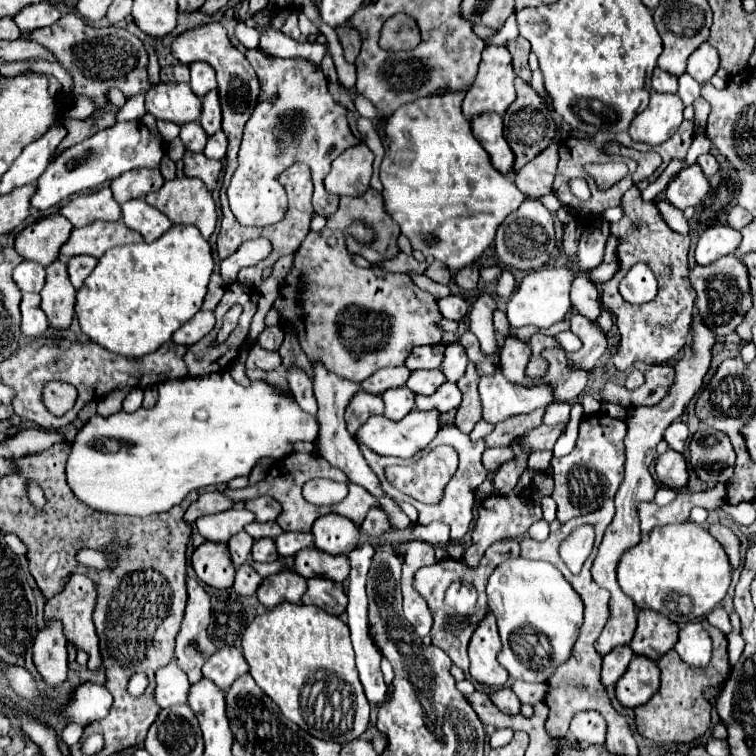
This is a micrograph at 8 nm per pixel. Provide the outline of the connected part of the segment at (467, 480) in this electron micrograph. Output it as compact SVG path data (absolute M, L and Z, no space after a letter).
M446 425L446 427L442 427L442 429L438 431L438 435L436 435L436 441L448 443L450 447L454 447L456 453L458 453L458 461L460 461L460 463L458 463L458 469L456 469L456 473L452 475L450 483L448 483L446 489L444 489L444 501L440 501L440 503L436 503L436 505L426 505L426 503L414 501L414 507L416 507L418 513L420 513L420 523L422 523L422 525L428 525L428 523L432 523L432 521L444 521L444 523L448 523L450 526L450 539L452 539L452 541L460 541L460 539L466 535L466 531L468 531L468 527L470 527L470 521L472 521L474 493L476 493L478 485L486 479L486 473L484 473L484 467L482 467L482 461L480 461L480 457L482 457L482 453L484 453L486 445L484 445L484 441L472 443L470 437L464 435L456 425Z

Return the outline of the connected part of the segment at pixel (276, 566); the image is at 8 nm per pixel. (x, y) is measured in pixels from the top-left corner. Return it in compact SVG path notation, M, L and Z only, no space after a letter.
M252 561L250 565L252 565L252 567L258 571L258 575L262 575L262 577L268 577L268 575L278 573L278 571L284 569L280 561L274 561L274 563L256 563L256 561Z

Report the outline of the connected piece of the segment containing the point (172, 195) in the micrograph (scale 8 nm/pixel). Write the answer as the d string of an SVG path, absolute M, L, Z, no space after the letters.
M182 177L166 181L160 191L146 195L146 203L162 211L176 225L198 227L206 239L214 233L216 205L202 179Z

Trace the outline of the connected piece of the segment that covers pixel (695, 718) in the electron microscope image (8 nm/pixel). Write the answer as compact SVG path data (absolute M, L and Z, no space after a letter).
M702 619L702 625L706 625L706 631L712 637L712 659L706 667L690 667L688 663L682 663L682 659L678 657L674 649L656 661L660 669L660 689L646 705L640 705L634 709L636 727L646 739L652 739L658 743L662 743L662 739L664 743L670 743L670 741L690 743L700 739L710 727L710 703L702 697L702 689L722 683L728 677L730 663L728 663L726 635L720 629L712 627L706 619Z

